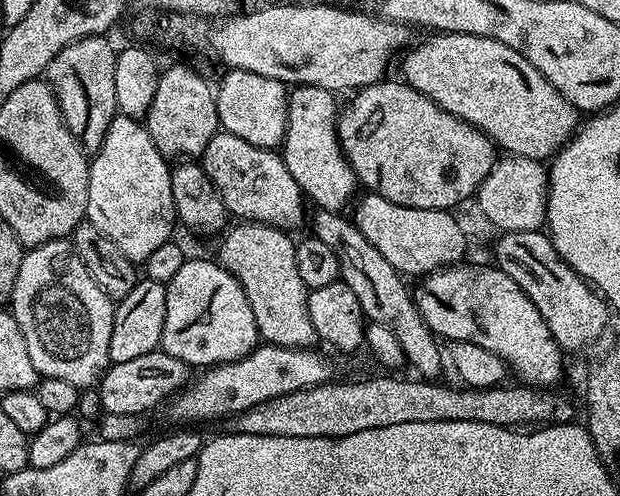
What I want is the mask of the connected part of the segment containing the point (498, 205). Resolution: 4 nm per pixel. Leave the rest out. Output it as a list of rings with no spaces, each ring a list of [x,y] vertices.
[[[507,154],[496,159],[477,191],[484,218],[500,233],[540,231],[547,218],[547,174],[548,169],[533,158]]]

